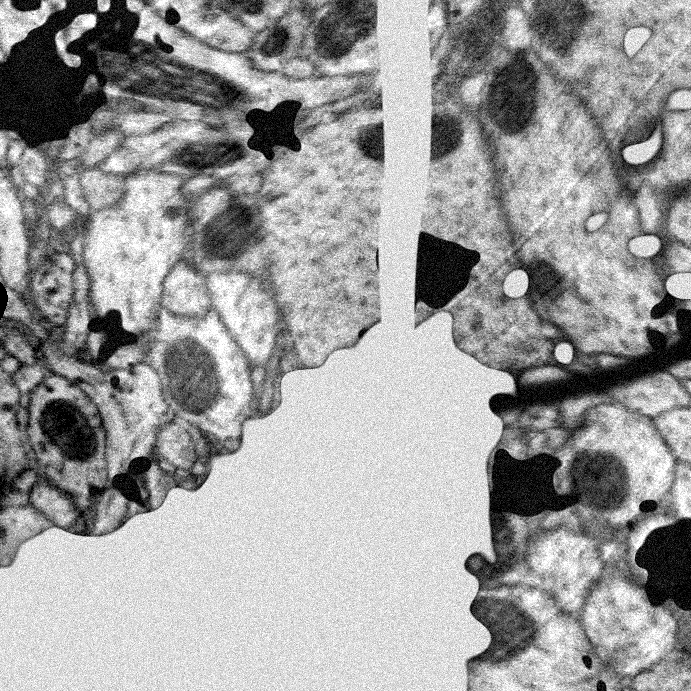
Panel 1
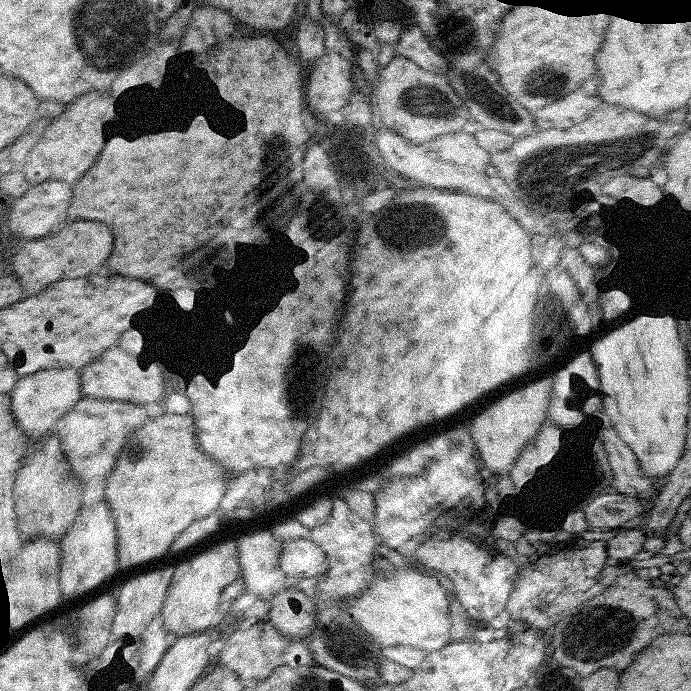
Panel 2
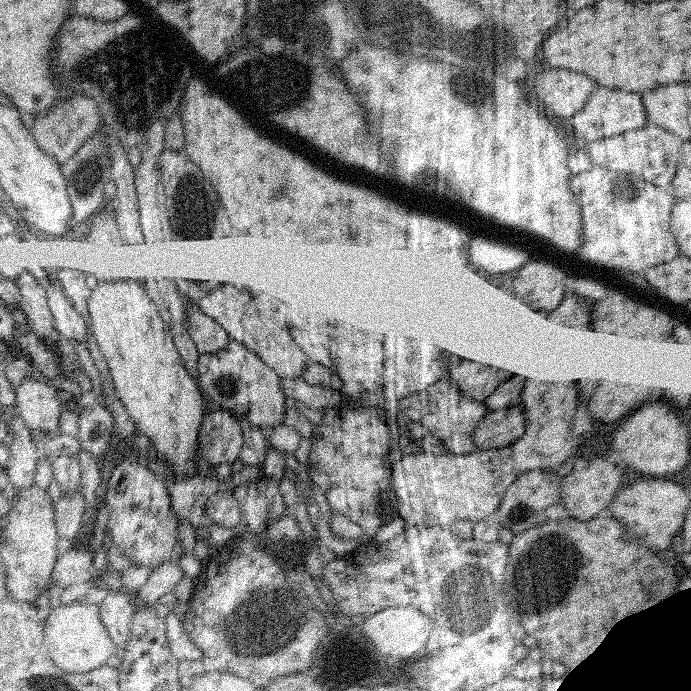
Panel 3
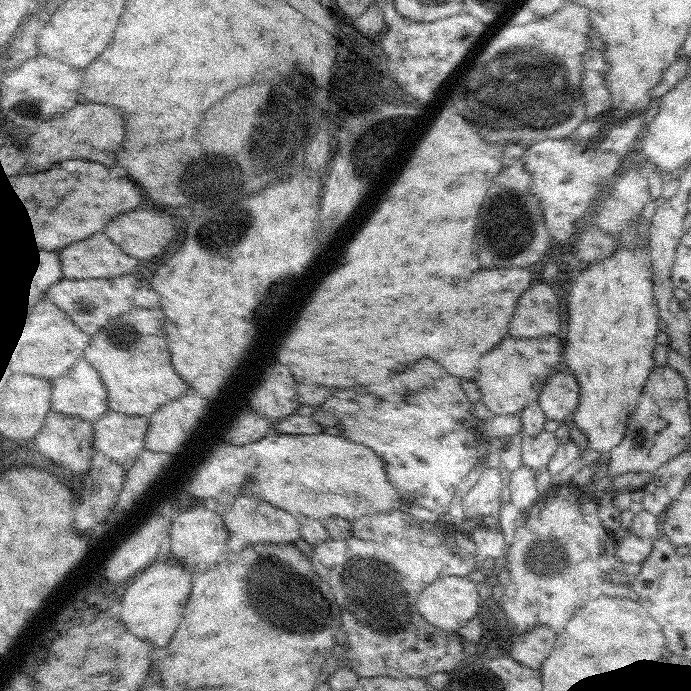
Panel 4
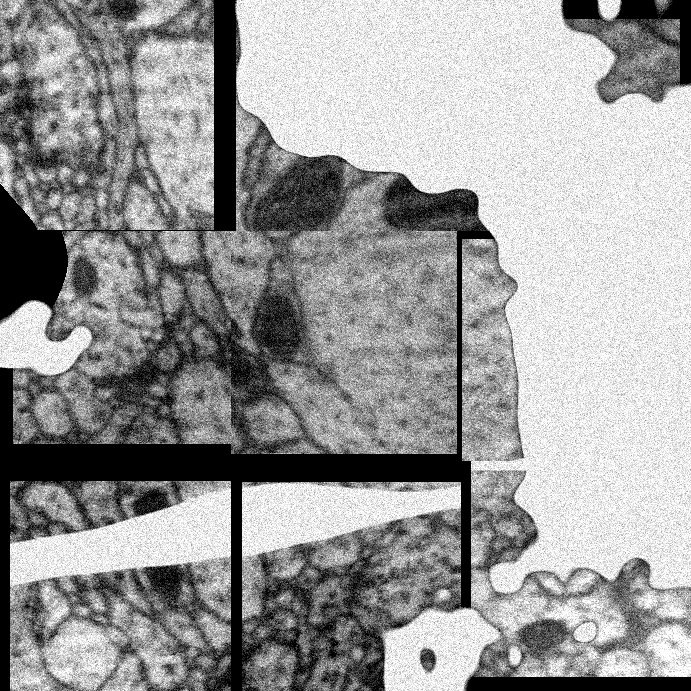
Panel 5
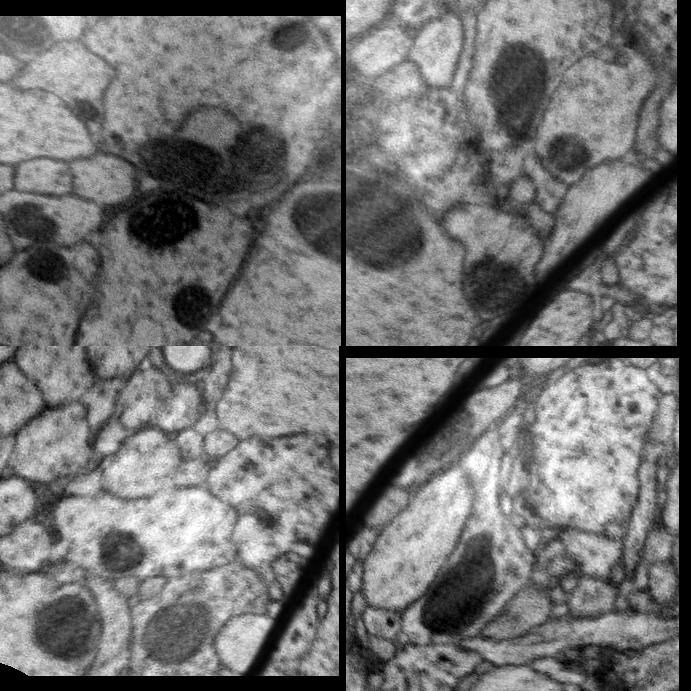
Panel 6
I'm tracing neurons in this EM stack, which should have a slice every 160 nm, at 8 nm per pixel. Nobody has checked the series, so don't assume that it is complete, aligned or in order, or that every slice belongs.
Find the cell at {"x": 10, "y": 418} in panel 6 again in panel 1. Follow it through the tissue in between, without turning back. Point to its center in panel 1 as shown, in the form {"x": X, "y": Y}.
{"x": 690, "y": 433}

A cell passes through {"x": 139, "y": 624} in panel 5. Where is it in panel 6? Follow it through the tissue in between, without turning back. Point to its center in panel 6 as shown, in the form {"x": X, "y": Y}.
{"x": 415, "y": 678}

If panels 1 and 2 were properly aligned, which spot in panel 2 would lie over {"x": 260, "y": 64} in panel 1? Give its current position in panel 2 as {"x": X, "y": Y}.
{"x": 540, "y": 131}

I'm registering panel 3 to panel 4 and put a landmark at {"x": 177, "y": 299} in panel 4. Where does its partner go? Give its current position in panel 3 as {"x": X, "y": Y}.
{"x": 563, "y": 168}

